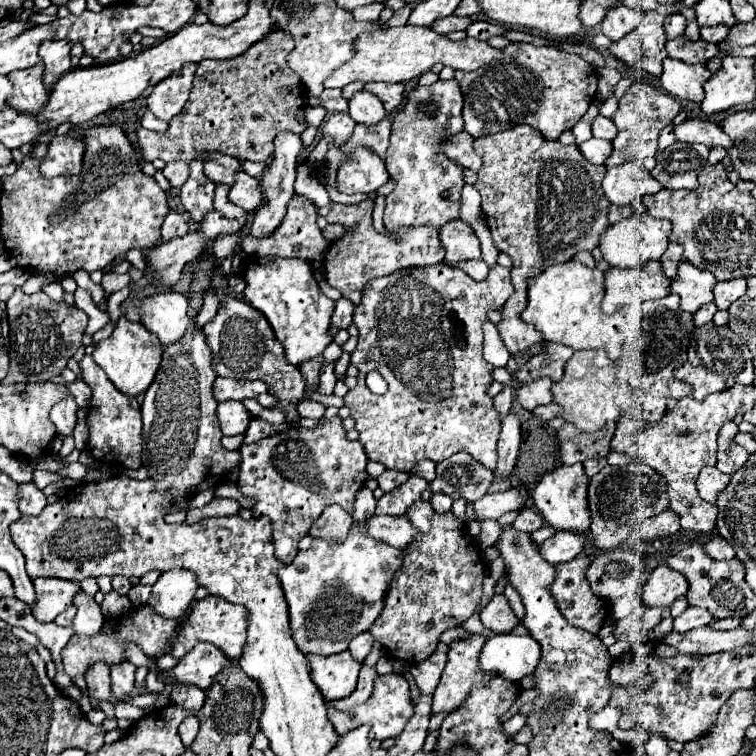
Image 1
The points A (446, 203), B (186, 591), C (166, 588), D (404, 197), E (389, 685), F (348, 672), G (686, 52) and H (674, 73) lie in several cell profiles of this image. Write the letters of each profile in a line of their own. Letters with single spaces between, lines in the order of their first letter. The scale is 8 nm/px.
A D
B C
E
F
G
H

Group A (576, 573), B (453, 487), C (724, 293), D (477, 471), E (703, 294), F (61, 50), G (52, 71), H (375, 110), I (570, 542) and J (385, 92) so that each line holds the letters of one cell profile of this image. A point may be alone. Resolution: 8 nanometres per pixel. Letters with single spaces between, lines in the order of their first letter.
A
B D
C
E
F G
H
I
J

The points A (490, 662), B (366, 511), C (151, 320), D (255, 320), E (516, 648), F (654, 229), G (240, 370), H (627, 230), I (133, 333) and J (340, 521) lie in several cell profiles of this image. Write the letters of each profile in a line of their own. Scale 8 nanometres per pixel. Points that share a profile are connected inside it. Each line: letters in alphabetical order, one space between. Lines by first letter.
A E
B
C
D G
F H
I
J

